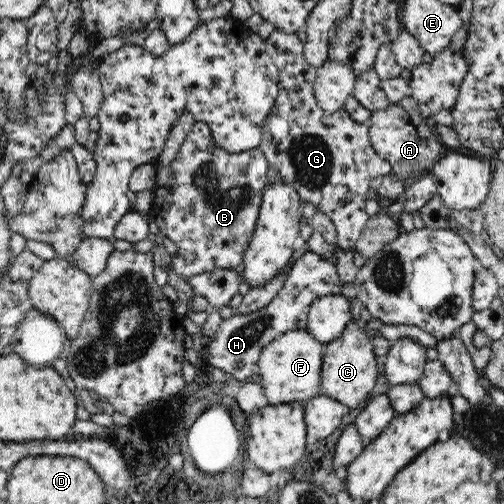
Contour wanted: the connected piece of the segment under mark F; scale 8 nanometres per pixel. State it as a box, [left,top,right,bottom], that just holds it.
[258,329,325,404]

